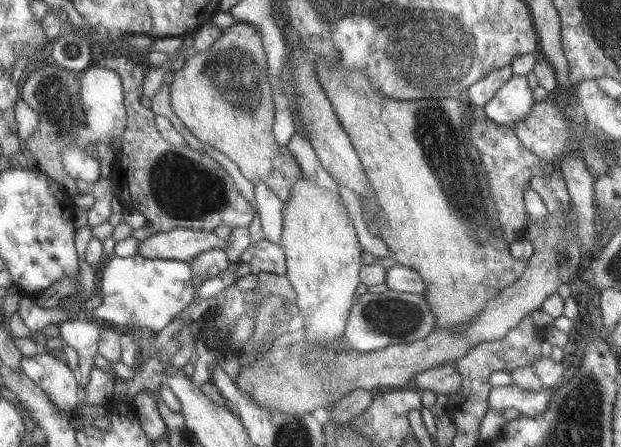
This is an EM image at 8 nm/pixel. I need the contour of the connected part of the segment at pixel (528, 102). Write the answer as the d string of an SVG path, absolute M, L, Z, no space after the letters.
M513 74L512 79L484 106L484 110L489 120L512 128L531 114L533 102L527 78Z

